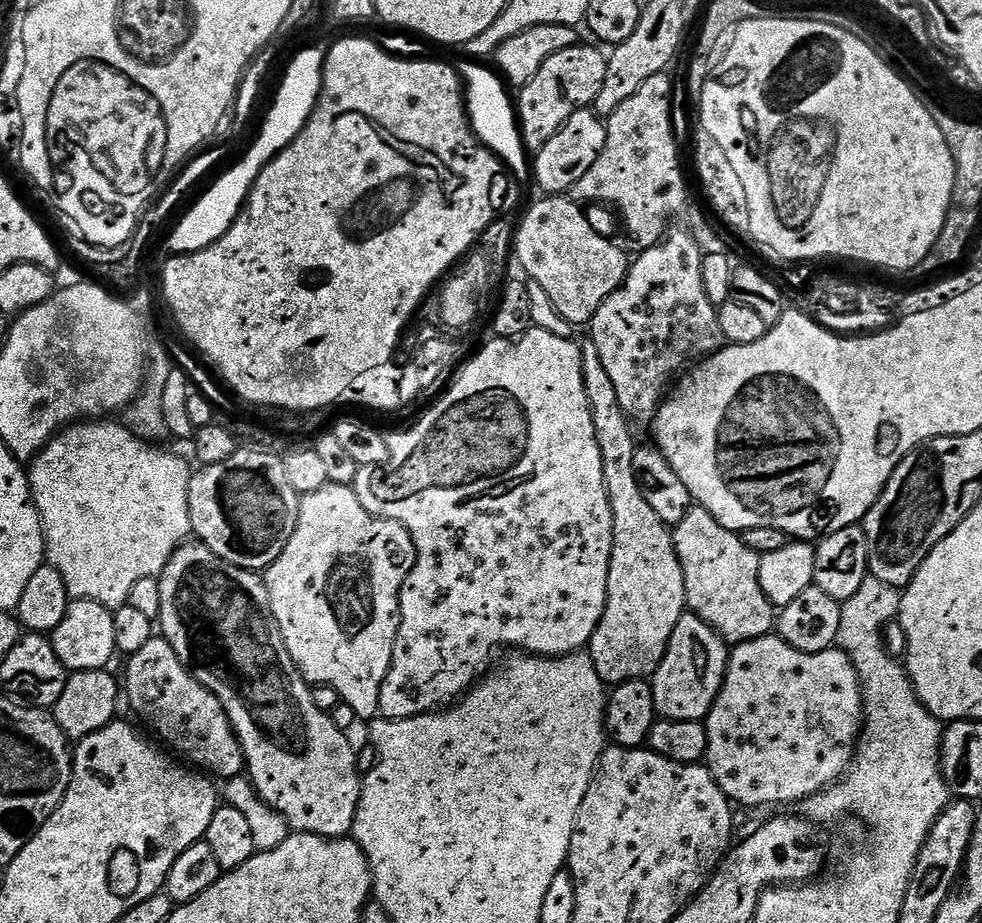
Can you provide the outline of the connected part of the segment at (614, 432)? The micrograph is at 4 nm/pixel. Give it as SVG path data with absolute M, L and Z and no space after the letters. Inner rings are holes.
M585 342L579 345L579 350L582 382L586 386L586 398L590 402L590 414L594 418L594 434L598 438L598 450L602 454L602 474L614 518L614 542L610 554L606 610L586 651L605 685L615 686L631 680L648 680L655 676L674 634L674 626L678 626L678 618L686 614L686 586L676 548L672 545L669 525L664 524L658 514L654 514L646 498L642 498L642 490L638 490L638 478L634 478L634 454L638 441L632 437L633 425L630 423L630 417L618 402L618 390L614 390L614 382L610 382L610 374L606 374L606 366L602 366L602 358L598 358L598 346Z

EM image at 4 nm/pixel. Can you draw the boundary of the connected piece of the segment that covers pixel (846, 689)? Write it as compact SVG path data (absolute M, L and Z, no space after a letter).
M769 634L762 638L754 638L745 644L737 644L731 649L728 658L728 669L722 682L722 690L706 717L704 729L708 739L708 755L706 766L712 771L714 782L726 795L733 805L744 810L752 808L764 808L767 804L796 804L816 796L823 792L825 788L835 784L841 776L847 772L852 764L852 757L856 755L856 745L860 739L860 733L864 726L864 691L860 688L860 679L850 662L850 658L845 652L841 652L839 647L827 648L824 652L803 652L794 650L778 634Z

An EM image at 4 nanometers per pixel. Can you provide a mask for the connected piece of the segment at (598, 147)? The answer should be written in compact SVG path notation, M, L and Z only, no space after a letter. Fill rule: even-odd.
M591 107L578 110L572 115L554 138L542 146L542 150L534 156L534 180L544 194L564 194L575 186L580 179L598 162L598 154L606 146L608 125L601 117L597 116Z

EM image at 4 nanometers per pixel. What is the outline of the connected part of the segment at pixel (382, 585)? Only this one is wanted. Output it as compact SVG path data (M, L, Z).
M329 483L322 486L322 490L314 490L310 494L300 497L300 513L298 514L298 524L294 526L294 534L290 534L290 542L286 542L286 550L282 550L282 554L278 554L276 561L263 573L262 579L268 591L268 610L271 619L284 644L284 649L290 654L297 670L304 675L309 685L325 684L333 688L339 694L341 701L354 710L357 721L371 722L377 719L380 711L382 682L386 682L386 674L390 670L394 642L400 625L400 591L415 564L416 547L412 536L401 524L370 514L366 510L366 506L362 506L362 502L358 502L355 487Z

